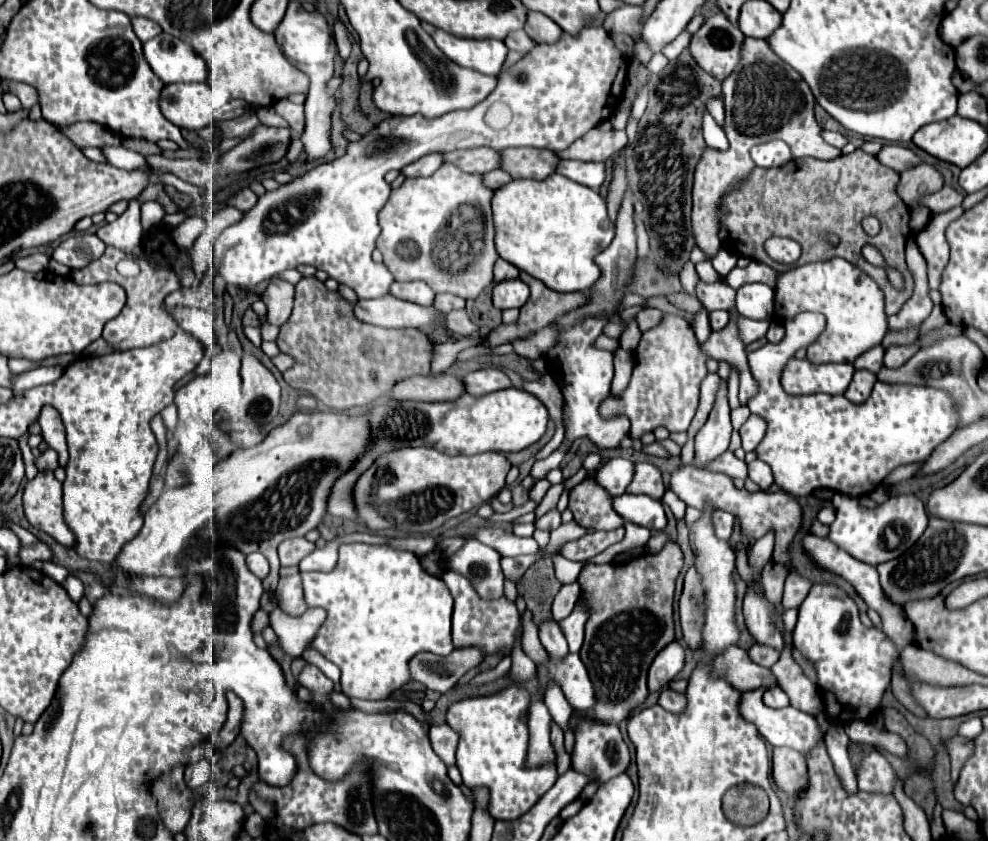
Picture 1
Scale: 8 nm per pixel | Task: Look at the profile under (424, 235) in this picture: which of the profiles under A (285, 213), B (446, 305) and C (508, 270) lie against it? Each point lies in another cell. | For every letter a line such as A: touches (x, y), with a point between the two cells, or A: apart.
A: touches (377, 219)
B: touches (453, 294)
C: touches (493, 269)

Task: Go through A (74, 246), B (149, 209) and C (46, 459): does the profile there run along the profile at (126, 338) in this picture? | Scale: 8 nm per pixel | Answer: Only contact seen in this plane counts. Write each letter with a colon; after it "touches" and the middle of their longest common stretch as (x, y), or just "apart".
A: touches (91, 261)
B: touches (156, 226)
C: apart

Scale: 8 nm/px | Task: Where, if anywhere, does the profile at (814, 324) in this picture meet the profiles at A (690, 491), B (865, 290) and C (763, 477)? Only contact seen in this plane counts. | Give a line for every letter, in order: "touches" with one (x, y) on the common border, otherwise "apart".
A: touches (790, 494)
B: touches (813, 312)
C: touches (768, 465)

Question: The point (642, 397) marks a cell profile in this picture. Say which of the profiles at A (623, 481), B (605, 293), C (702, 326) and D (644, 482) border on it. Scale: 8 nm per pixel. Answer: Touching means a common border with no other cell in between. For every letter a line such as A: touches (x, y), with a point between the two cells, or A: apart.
A: apart
B: touches (615, 414)
C: touches (694, 334)
D: apart

